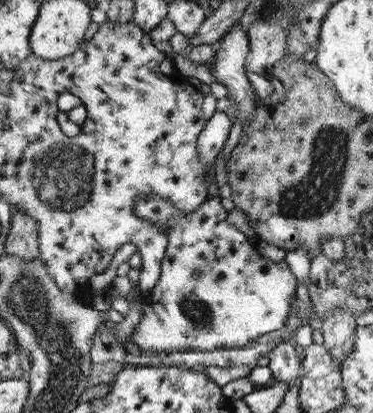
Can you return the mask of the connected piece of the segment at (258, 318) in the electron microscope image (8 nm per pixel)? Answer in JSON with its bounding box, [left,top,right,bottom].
[131,194,298,353]

